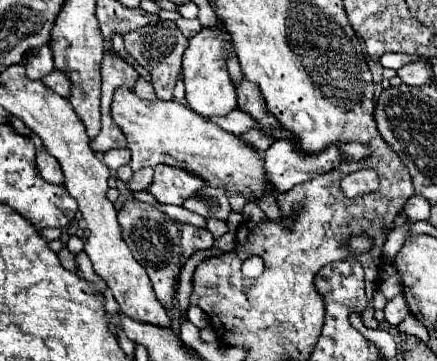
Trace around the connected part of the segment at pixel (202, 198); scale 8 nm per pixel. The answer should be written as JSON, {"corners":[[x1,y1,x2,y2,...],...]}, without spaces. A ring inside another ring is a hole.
{"corners":[[212,186,200,188,200,192,184,200,182,206,204,218,216,218,216,220,226,220,228,214,232,212,226,192,222,188,212,188]]}

